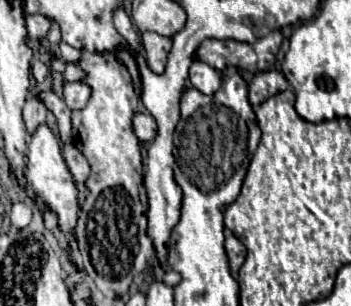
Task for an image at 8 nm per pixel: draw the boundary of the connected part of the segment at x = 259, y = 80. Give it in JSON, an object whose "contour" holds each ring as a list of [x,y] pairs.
{"contour":[[[262,71],[256,73],[250,81],[250,91],[248,91],[248,101],[252,107],[258,107],[264,103],[268,97],[276,95],[288,89],[288,81],[282,73],[278,71]]]}

